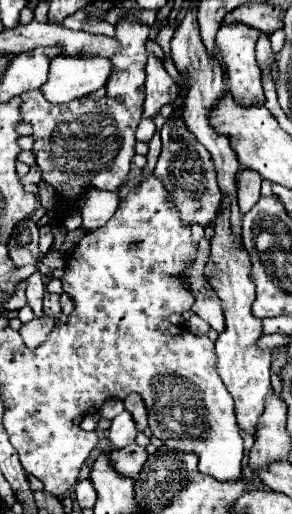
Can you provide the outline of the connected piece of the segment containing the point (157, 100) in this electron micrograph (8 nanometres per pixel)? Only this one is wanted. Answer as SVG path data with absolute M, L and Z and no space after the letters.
M148 54L146 64L146 100L142 118L156 118L166 104L174 104L178 98L178 84L168 76L162 62Z

